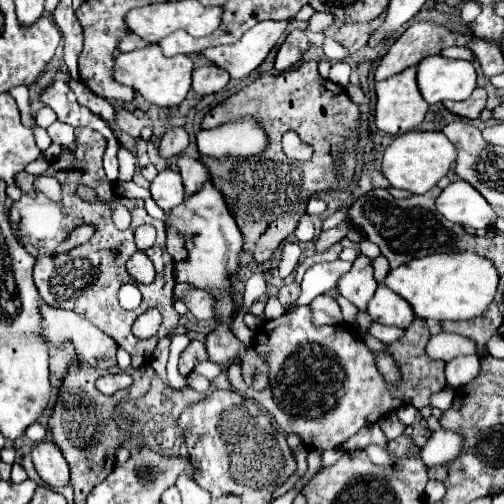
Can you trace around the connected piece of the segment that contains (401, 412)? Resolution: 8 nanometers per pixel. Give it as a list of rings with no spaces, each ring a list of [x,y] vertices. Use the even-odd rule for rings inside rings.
[[[404,405],[404,407],[400,407],[400,409],[396,411],[396,415],[398,415],[398,419],[400,419],[404,425],[412,425],[412,421],[414,421],[416,415],[418,415],[418,411],[416,411],[412,405]]]

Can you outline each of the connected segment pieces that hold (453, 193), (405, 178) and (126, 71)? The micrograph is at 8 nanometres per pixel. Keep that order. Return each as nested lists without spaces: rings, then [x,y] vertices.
[[[452,181],[436,199],[436,207],[448,221],[472,229],[486,229],[496,219],[490,203],[468,181]]]
[[[408,131],[396,137],[384,151],[382,173],[396,189],[408,189],[416,195],[434,187],[456,159],[456,149],[442,131]]]
[[[146,45],[144,49],[136,49],[130,53],[118,53],[114,59],[114,73],[112,77],[138,91],[146,101],[158,107],[174,107],[186,99],[190,91],[190,75],[192,75],[192,59],[188,55],[174,55],[164,57],[160,45]]]

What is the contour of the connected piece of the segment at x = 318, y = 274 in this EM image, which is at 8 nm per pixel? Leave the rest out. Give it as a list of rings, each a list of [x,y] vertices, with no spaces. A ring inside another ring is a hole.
[[[342,259],[338,261],[332,261],[332,263],[316,263],[314,271],[306,271],[304,273],[304,279],[302,279],[302,293],[298,297],[298,301],[295,301],[294,305],[287,308],[287,312],[292,312],[296,307],[300,305],[308,305],[314,297],[318,295],[324,295],[324,293],[332,293],[336,291],[336,283],[338,279],[352,267],[352,263],[346,263]]]

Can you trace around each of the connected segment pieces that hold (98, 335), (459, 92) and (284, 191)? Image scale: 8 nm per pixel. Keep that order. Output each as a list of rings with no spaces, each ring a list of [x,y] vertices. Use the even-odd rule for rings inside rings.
[[[40,303],[40,315],[42,315],[42,331],[40,333],[54,347],[62,349],[68,343],[68,345],[72,345],[72,349],[74,349],[74,353],[76,353],[78,359],[82,359],[88,365],[98,367],[98,369],[108,369],[108,367],[116,365],[116,359],[114,359],[114,353],[118,349],[116,341],[112,341],[106,333],[102,333],[100,329],[96,329],[88,319],[78,317],[74,311],[56,309],[56,307],[50,307],[46,303]]]
[[[442,55],[424,57],[416,65],[422,97],[434,105],[438,101],[462,101],[476,89],[476,71],[470,61],[446,59]]]
[[[306,61],[306,63],[298,65],[296,69],[286,69],[278,75],[260,75],[254,83],[250,83],[248,87],[240,89],[238,93],[230,95],[226,101],[218,103],[202,119],[200,129],[214,129],[214,127],[220,127],[224,123],[238,121],[242,117],[254,117],[258,121],[258,125],[268,135],[268,145],[258,157],[244,157],[244,159],[220,157],[220,159],[214,159],[214,157],[200,155],[198,159],[210,171],[212,185],[224,195],[224,201],[226,201],[226,205],[228,205],[232,217],[236,219],[236,225],[244,237],[244,249],[252,251],[254,261],[262,263],[262,261],[270,259],[270,255],[276,251],[280,241],[284,241],[296,229],[300,217],[306,213],[306,203],[308,203],[310,195],[324,191],[324,189],[338,189],[339,186],[348,186],[352,183],[356,169],[358,105],[346,95],[344,87],[340,87],[338,83],[334,83],[330,79],[320,77],[316,61]],[[290,129],[296,131],[304,143],[312,145],[314,157],[310,161],[294,161],[294,159],[288,159],[284,155],[280,139],[282,139],[282,133],[286,133]],[[337,157],[340,157],[346,166],[342,173],[335,171],[332,167]]]

